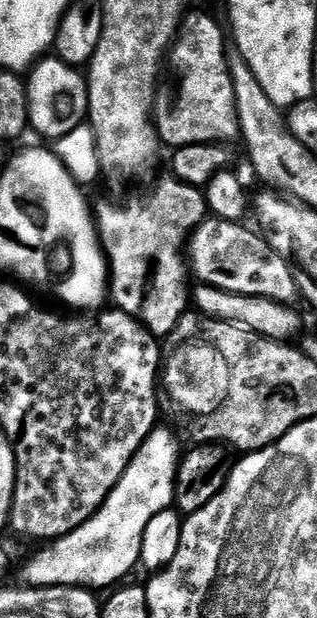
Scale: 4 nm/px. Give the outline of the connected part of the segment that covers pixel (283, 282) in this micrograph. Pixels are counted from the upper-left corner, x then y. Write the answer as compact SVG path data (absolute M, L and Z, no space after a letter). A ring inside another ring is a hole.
M204 220L189 237L189 268L192 273L195 271L194 279L226 292L298 305L300 277L296 265L282 251L279 253L261 233L247 226L238 220Z

